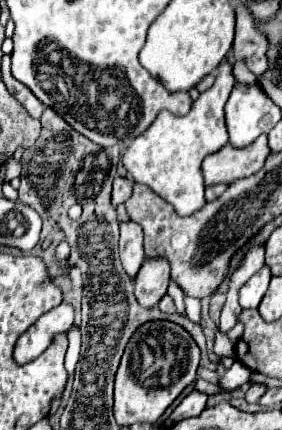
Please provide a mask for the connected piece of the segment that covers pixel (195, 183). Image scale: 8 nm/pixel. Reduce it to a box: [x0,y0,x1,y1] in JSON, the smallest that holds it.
[124,60,232,216]

